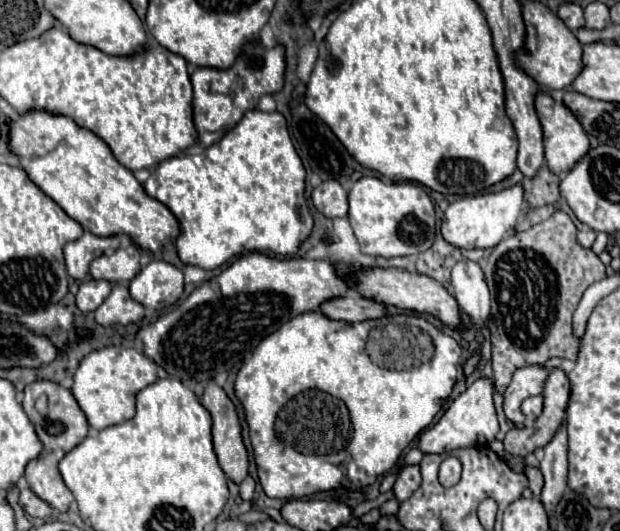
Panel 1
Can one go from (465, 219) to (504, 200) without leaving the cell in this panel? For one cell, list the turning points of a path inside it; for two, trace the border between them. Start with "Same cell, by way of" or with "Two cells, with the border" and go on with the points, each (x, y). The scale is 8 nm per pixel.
Same cell, by way of (484, 213)

